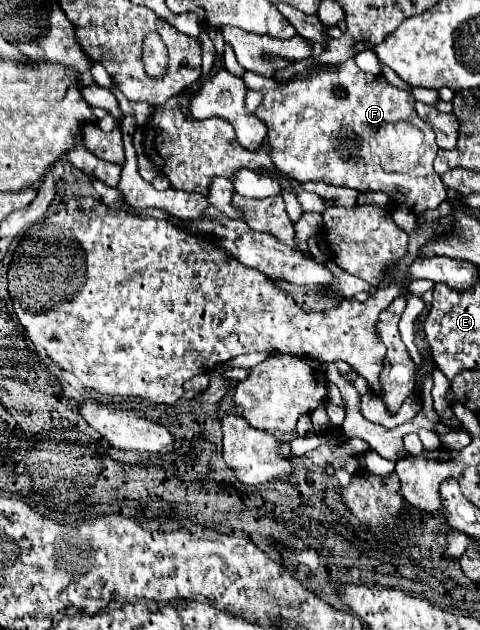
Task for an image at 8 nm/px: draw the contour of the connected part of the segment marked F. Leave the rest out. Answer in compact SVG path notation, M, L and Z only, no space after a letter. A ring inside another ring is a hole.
M348 59L348 61L340 63L336 73L310 75L310 77L304 77L300 81L286 83L286 85L282 85L276 91L262 91L262 95L264 95L264 101L256 109L256 115L266 121L266 125L268 125L268 141L270 141L270 147L272 147L272 159L274 159L276 167L282 173L286 173L288 177L292 177L296 181L324 181L324 183L332 183L332 185L346 185L346 187L352 187L356 191L384 191L384 193L390 193L394 197L402 197L404 195L404 205L410 211L414 211L416 215L422 215L428 209L438 209L440 203L446 199L446 189L442 185L442 179L440 179L438 173L434 173L434 157L438 153L438 145L434 141L434 131L430 129L430 125L426 121L422 121L418 117L418 113L414 109L414 97L408 91L402 91L402 89L390 85L382 75L370 75L370 73L360 71L356 67L354 59ZM338 89L344 91L344 97L336 95Z

